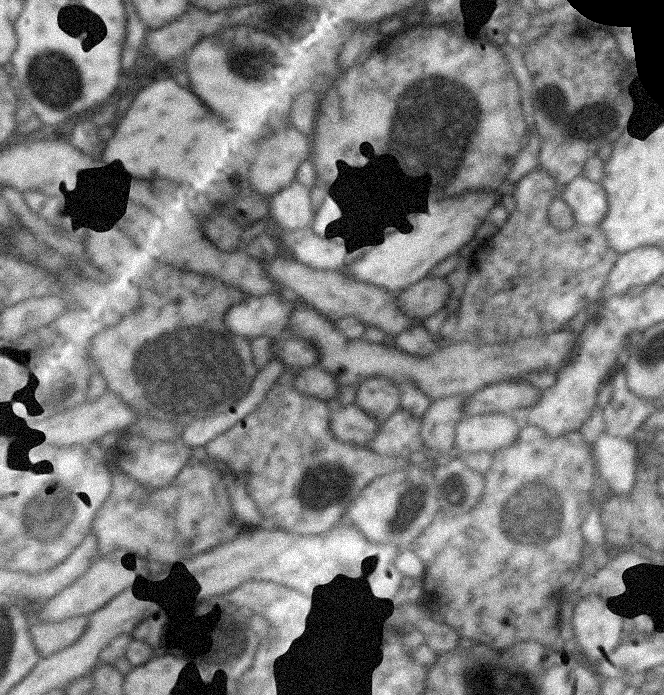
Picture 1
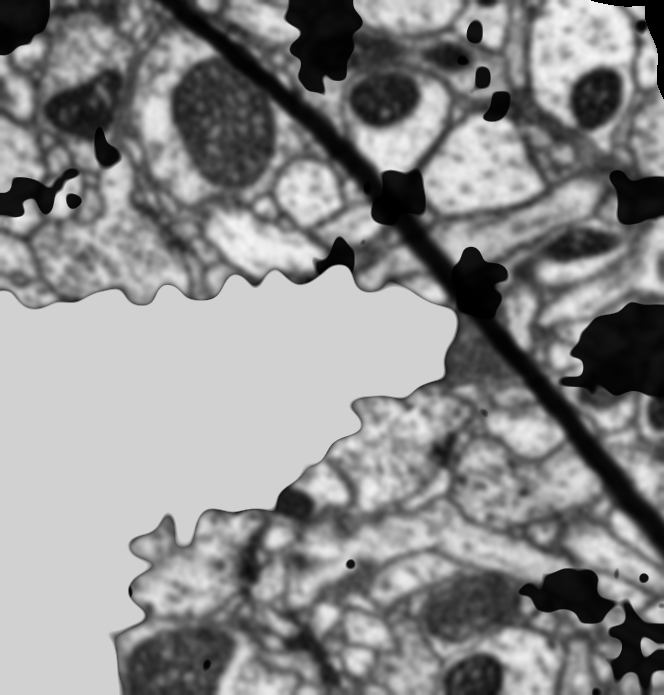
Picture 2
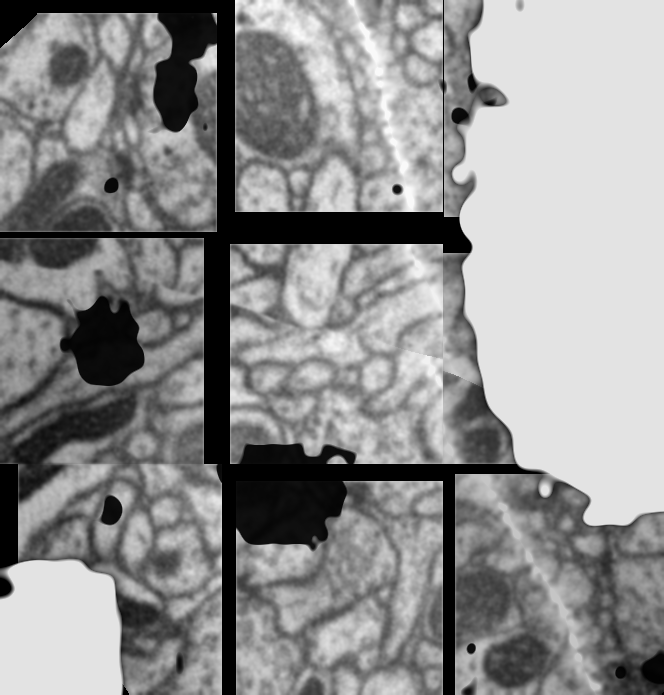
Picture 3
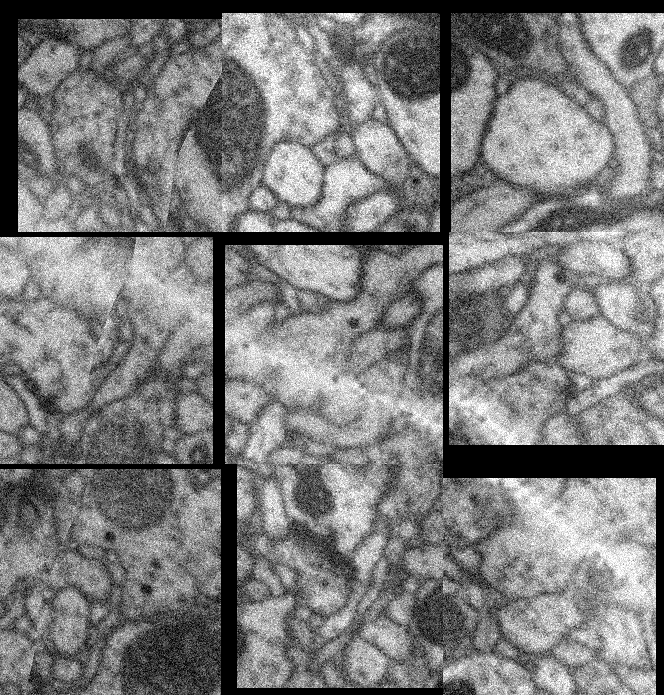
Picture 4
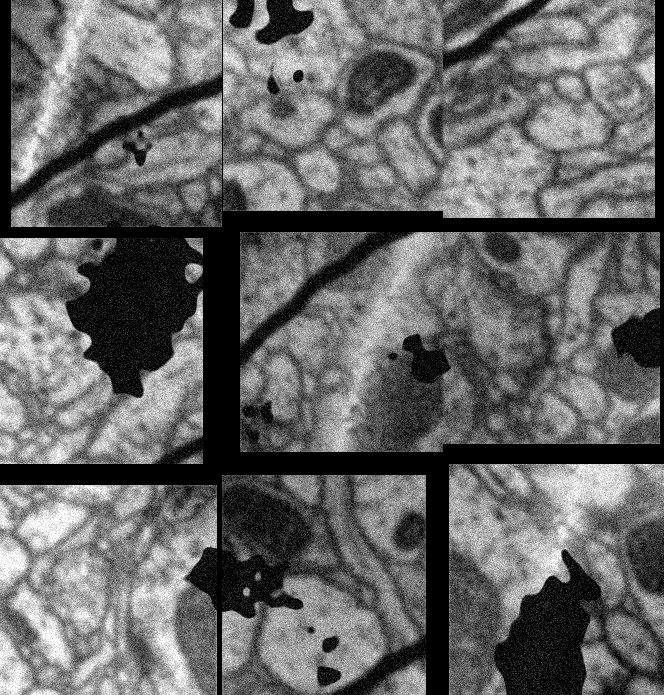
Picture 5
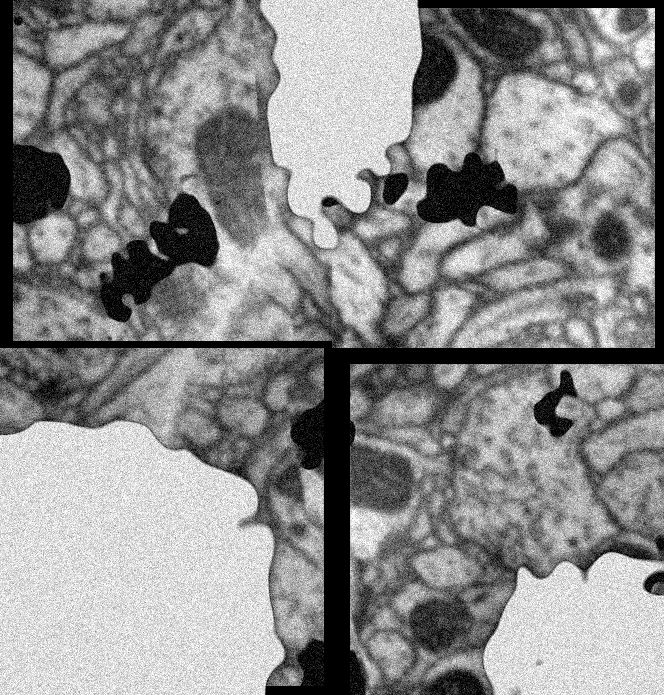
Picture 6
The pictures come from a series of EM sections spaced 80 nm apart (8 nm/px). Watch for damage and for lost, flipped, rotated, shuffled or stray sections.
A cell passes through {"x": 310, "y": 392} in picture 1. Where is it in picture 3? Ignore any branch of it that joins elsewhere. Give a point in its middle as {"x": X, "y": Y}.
{"x": 309, "y": 377}

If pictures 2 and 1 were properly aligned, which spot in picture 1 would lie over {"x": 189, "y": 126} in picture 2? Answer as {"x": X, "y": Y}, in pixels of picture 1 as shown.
{"x": 467, "y": 139}

